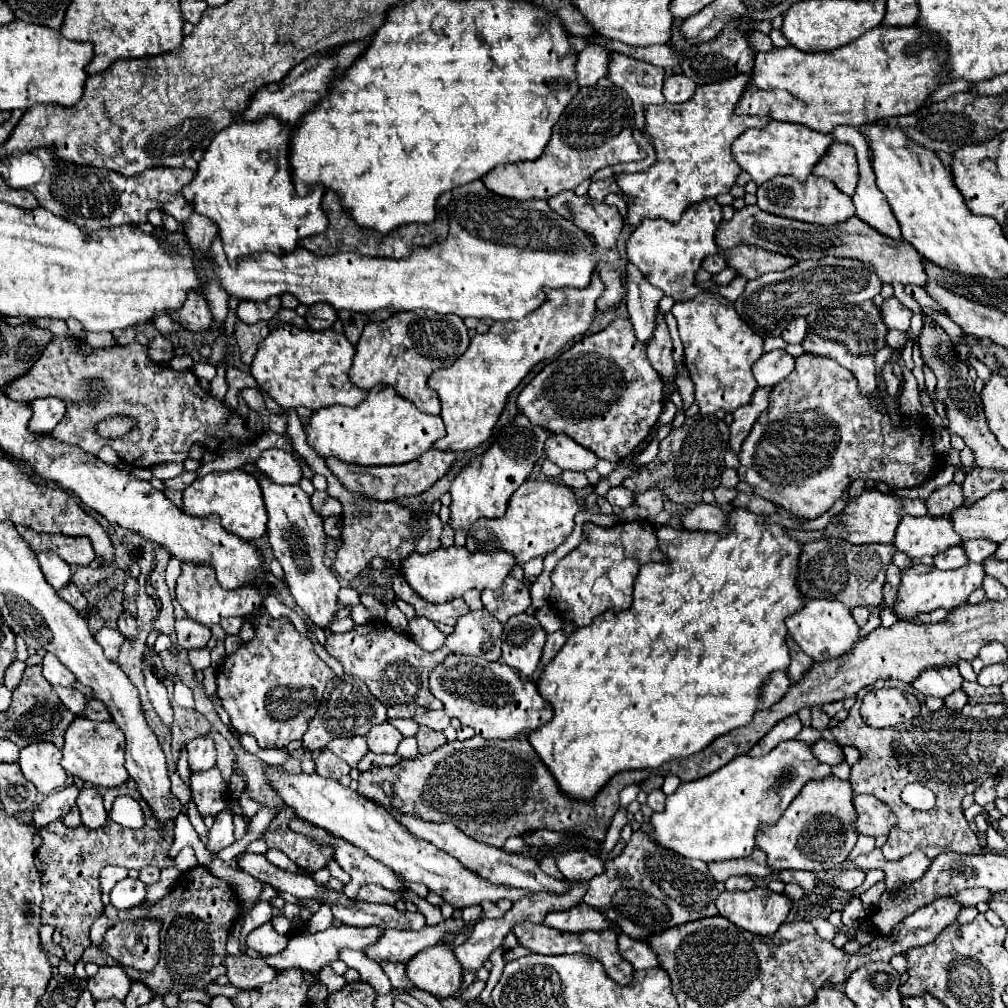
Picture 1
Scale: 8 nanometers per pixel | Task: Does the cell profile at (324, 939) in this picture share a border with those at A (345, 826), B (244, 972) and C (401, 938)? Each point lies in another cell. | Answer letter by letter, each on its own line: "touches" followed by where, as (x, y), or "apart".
A: apart
B: touches (271, 965)
C: touches (375, 942)

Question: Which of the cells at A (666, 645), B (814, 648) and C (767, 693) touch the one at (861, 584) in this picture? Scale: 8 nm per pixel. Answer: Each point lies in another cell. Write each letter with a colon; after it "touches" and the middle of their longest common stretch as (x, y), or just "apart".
A: touches (796, 573)
B: touches (830, 598)
C: apart

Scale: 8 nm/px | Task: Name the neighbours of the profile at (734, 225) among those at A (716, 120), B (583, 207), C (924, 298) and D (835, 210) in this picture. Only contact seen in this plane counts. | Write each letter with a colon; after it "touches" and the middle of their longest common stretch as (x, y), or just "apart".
A: apart
B: apart
C: touches (915, 285)
D: touches (801, 220)

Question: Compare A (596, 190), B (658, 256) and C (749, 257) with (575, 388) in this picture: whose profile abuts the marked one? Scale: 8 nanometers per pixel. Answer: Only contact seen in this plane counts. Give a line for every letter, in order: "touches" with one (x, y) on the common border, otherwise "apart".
A: apart
B: apart
C: apart

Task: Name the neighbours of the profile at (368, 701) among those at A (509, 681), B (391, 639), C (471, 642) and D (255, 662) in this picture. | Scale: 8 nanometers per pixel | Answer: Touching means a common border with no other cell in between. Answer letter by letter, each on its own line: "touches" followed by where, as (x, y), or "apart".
A: apart
B: touches (370, 691)
C: apart
D: touches (317, 708)

